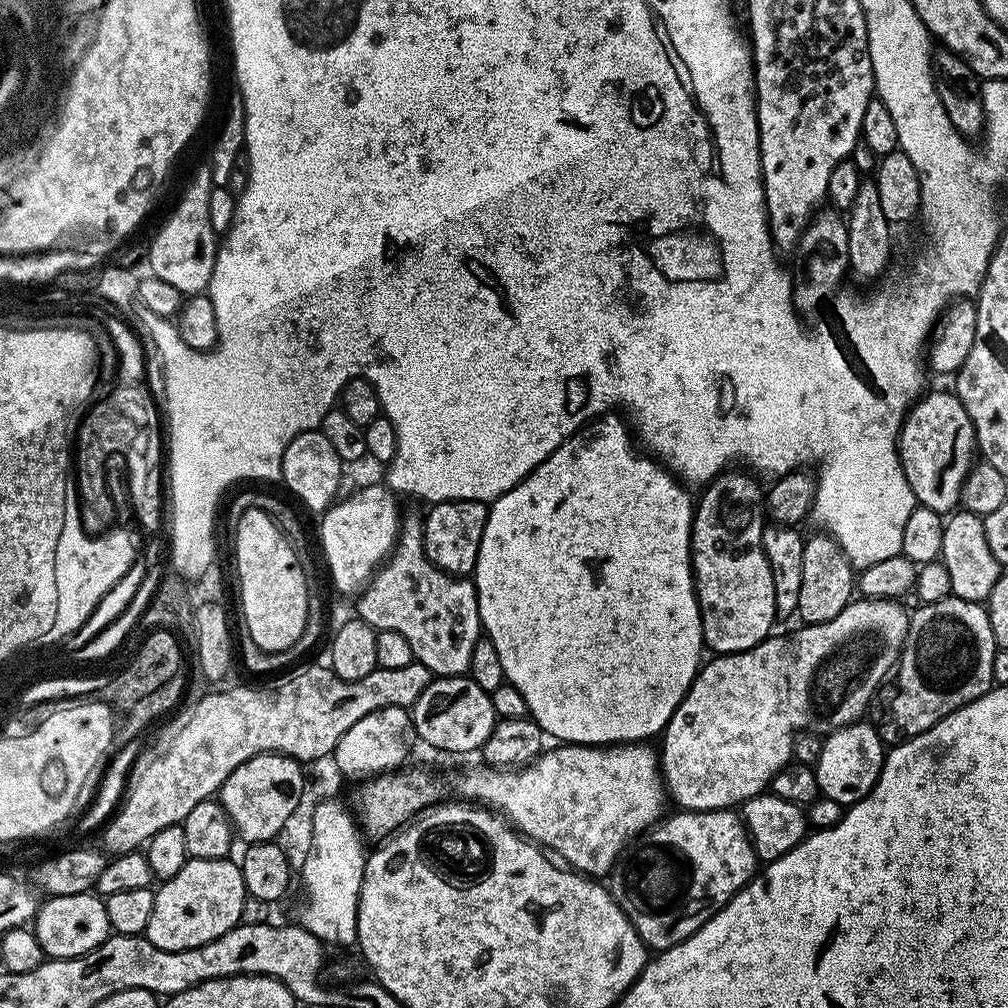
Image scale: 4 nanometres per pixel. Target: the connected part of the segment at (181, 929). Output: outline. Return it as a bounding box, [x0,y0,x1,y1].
[148,859,246,950]

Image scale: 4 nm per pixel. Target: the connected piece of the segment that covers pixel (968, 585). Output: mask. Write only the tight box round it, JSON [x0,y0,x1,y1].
[939,510,1002,601]

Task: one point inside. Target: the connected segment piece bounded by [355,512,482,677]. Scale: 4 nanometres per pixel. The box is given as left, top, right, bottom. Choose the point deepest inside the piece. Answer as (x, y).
(436, 612)

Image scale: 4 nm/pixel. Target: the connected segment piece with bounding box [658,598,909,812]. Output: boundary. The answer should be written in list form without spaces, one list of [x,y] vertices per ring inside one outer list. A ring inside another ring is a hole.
[[[856,598],[853,599],[851,604],[846,606],[846,610],[842,610],[842,614],[838,614],[838,618],[830,618],[830,622],[822,622],[821,624],[810,624],[804,627],[801,627],[801,632],[797,634],[793,640],[787,640],[784,636],[777,636],[777,634],[772,634],[768,636],[767,639],[761,641],[760,644],[754,646],[752,649],[748,649],[745,652],[740,653],[730,653],[728,655],[713,655],[711,657],[712,661],[705,663],[703,667],[701,667],[700,671],[696,673],[696,677],[694,678],[694,682],[690,686],[690,690],[686,695],[682,698],[682,702],[678,706],[678,710],[674,710],[674,714],[672,715],[672,720],[668,723],[667,728],[664,729],[662,733],[662,741],[664,740],[664,745],[659,745],[658,755],[660,757],[660,770],[664,777],[664,787],[666,789],[667,795],[669,797],[672,796],[677,800],[679,807],[684,810],[691,810],[693,812],[709,812],[710,810],[714,810],[715,808],[726,808],[729,810],[735,809],[737,806],[743,805],[745,800],[749,800],[750,798],[754,798],[755,796],[761,795],[771,785],[772,779],[774,778],[774,774],[778,774],[778,770],[782,770],[790,761],[793,759],[792,755],[792,743],[794,742],[794,738],[796,737],[796,733],[798,732],[813,732],[815,734],[827,734],[830,732],[837,732],[839,728],[844,728],[847,724],[855,724],[857,721],[861,719],[860,716],[864,711],[868,708],[868,703],[872,700],[872,695],[876,692],[876,687],[879,686],[880,683],[883,682],[884,679],[889,679],[890,673],[895,669],[899,658],[900,652],[904,648],[904,639],[906,638],[906,634],[908,633],[908,617],[909,613],[904,612],[903,603],[897,602],[896,600],[870,600],[867,598]]]

